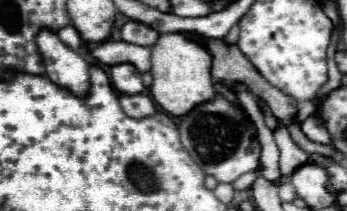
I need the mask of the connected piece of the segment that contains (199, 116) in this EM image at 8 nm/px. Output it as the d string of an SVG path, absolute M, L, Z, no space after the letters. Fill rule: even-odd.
M216 95L212 101L206 101L206 103L194 107L190 113L186 113L180 119L178 129L180 129L180 141L182 141L184 149L190 153L190 157L202 167L204 173L214 175L218 181L232 183L242 173L248 173L248 171L256 171L258 169L260 141L258 141L258 135L256 135L256 125L252 123L250 117L244 117L242 115L242 107L230 103L224 95Z

